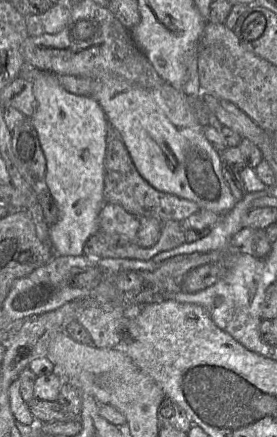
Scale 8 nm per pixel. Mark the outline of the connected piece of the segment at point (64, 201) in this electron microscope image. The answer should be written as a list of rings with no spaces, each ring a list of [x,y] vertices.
[[[29,66],[22,78],[32,82],[36,108],[30,119],[46,159],[43,186],[54,199],[59,217],[49,228],[55,255],[81,256],[90,236],[100,230],[99,213],[104,206],[104,177],[108,120],[90,96],[66,91],[56,74]]]

